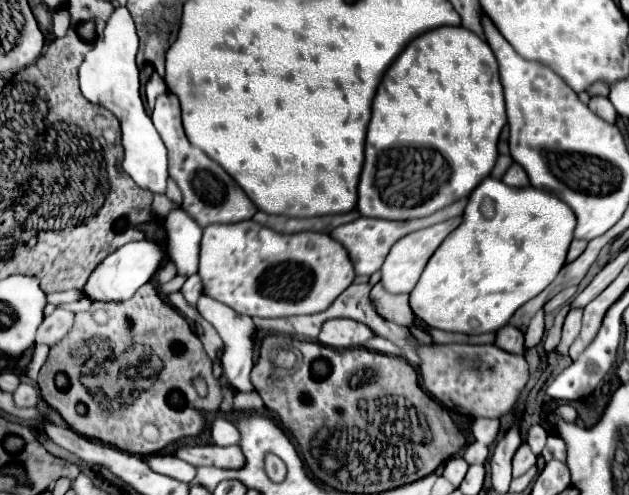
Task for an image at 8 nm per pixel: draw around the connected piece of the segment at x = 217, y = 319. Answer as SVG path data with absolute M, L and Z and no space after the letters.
M201 298L197 304L199 314L215 326L223 340L223 368L227 370L227 380L239 390L239 392L251 392L253 384L249 380L249 372L253 368L253 334L255 334L255 324L249 316L237 314L233 308L227 308L225 304L219 304L217 300L211 298Z

